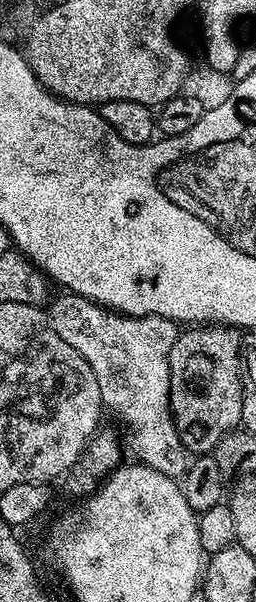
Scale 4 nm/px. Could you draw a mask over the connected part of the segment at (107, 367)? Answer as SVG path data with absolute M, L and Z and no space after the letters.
M62 292L58 299L49 303L48 317L56 336L60 336L64 344L72 344L72 348L76 348L76 352L88 362L88 368L92 368L92 376L96 376L96 384L100 384L103 407L109 413L111 410L124 425L130 426L126 434L130 437L131 452L138 457L135 459L143 466L156 468L156 472L164 472L164 476L181 479L186 473L188 451L176 432L170 412L170 353L180 333L179 323L155 314L133 318L131 314L119 314L69 292Z

